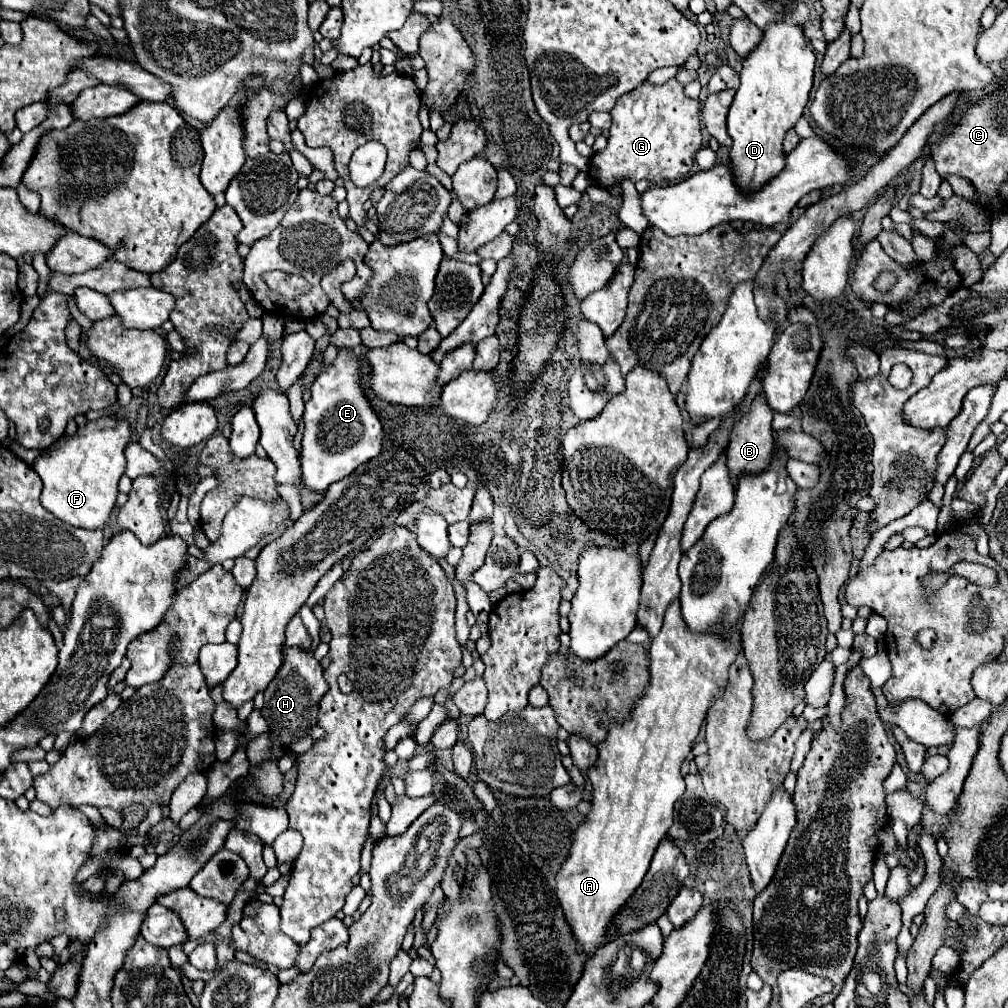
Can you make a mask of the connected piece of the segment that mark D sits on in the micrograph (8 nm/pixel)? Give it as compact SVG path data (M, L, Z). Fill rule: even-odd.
M783 21L771 23L769 29L765 29L763 43L745 57L741 87L735 93L727 117L727 131L733 139L729 151L731 173L743 193L761 189L783 171L783 139L785 133L803 117L813 87L813 69L815 53L803 35L803 29Z

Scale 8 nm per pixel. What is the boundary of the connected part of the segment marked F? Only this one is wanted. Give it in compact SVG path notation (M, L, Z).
M101 417L87 421L75 435L63 435L53 447L41 451L33 469L43 481L41 503L57 519L83 529L101 529L107 525L117 499L117 483L125 473L123 449L131 441L127 419Z

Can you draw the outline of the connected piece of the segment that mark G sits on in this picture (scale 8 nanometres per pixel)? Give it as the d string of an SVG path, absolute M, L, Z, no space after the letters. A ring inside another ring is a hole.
M675 77L663 85L641 83L615 103L611 117L613 125L605 151L595 153L589 161L589 177L595 179L599 187L609 189L625 177L631 181L651 179L653 183L679 181L691 171L695 155L701 149L699 101L685 97L683 85L677 83Z

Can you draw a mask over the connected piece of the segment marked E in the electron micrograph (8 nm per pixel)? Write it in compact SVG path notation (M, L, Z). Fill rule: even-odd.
M341 349L333 365L321 373L313 387L311 399L305 403L305 433L301 451L303 483L313 491L327 491L327 487L343 477L351 475L359 465L377 457L383 445L383 425L377 413L371 409L365 393L359 385L357 359Z

